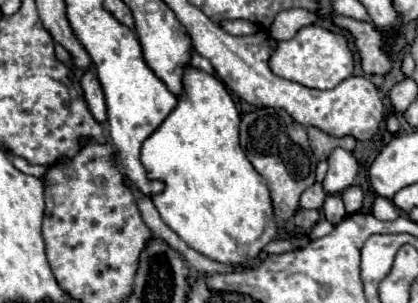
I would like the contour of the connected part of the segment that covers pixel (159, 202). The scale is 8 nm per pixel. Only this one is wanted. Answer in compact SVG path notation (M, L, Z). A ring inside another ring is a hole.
M192 65L184 67L182 93L176 97L176 107L140 151L148 179L164 183L164 191L152 195L152 201L162 221L188 247L220 263L246 263L276 237L276 223L266 181L240 149L238 109L216 75Z

